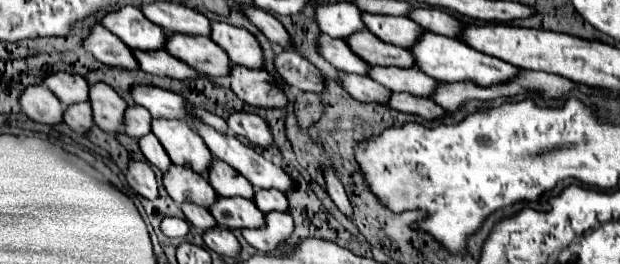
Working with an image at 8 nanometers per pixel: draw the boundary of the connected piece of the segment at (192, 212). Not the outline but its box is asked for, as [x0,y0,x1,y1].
[181,202,215,230]

